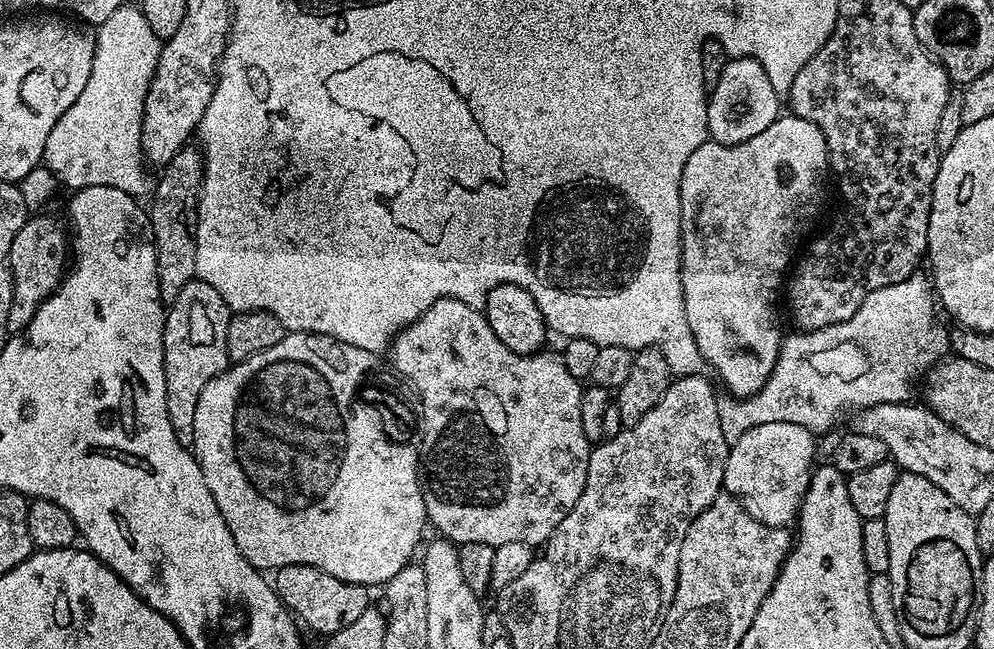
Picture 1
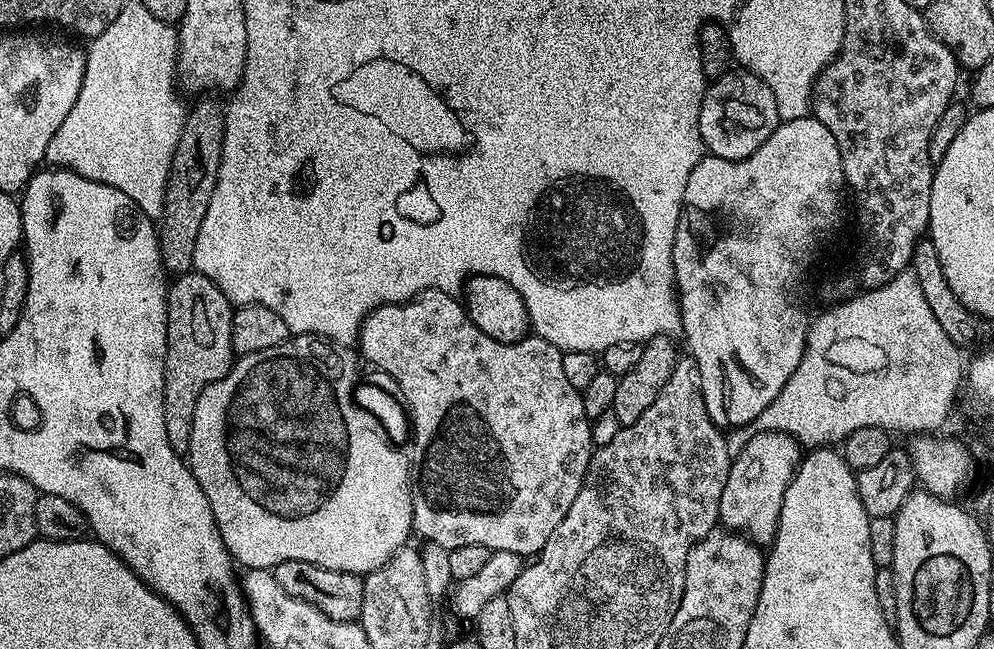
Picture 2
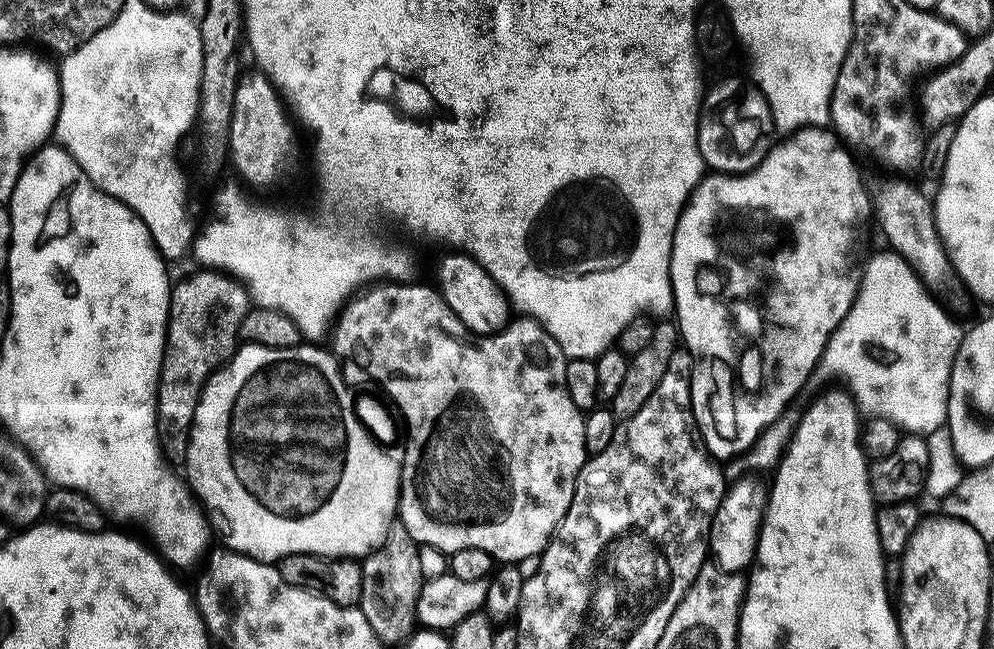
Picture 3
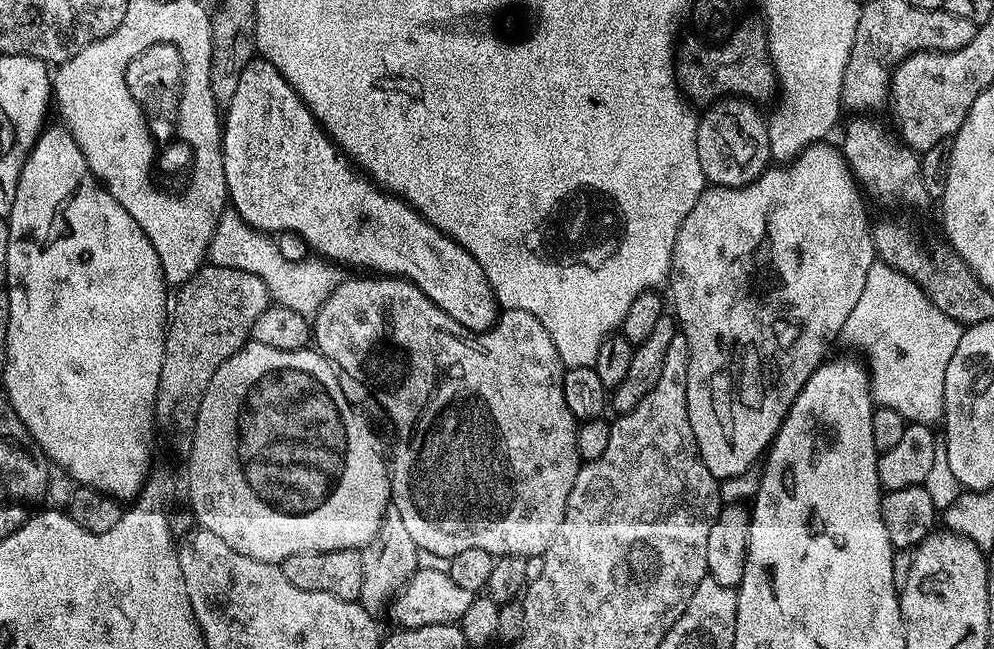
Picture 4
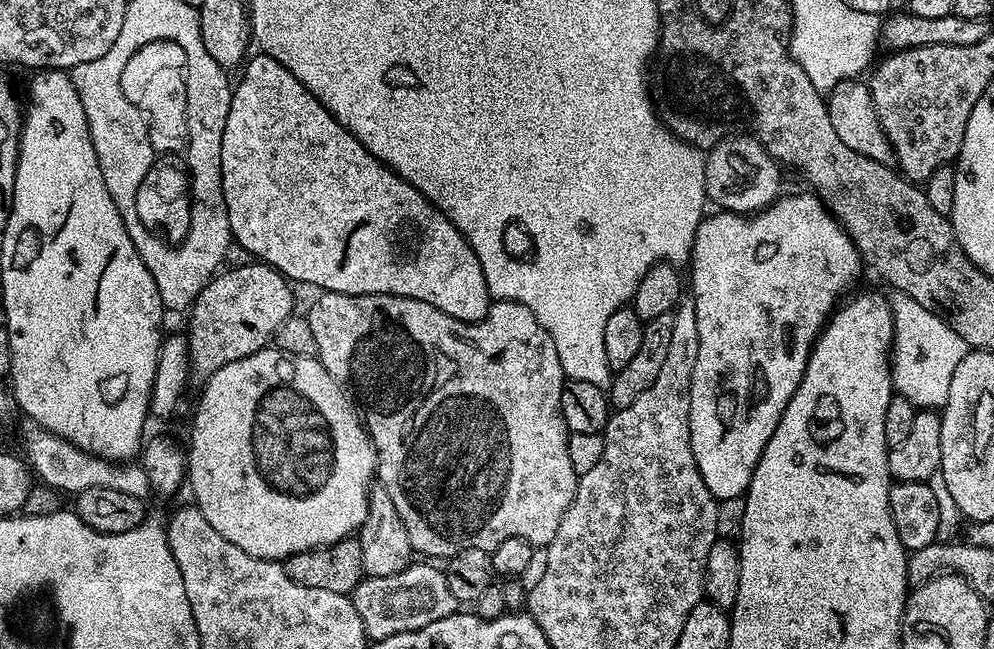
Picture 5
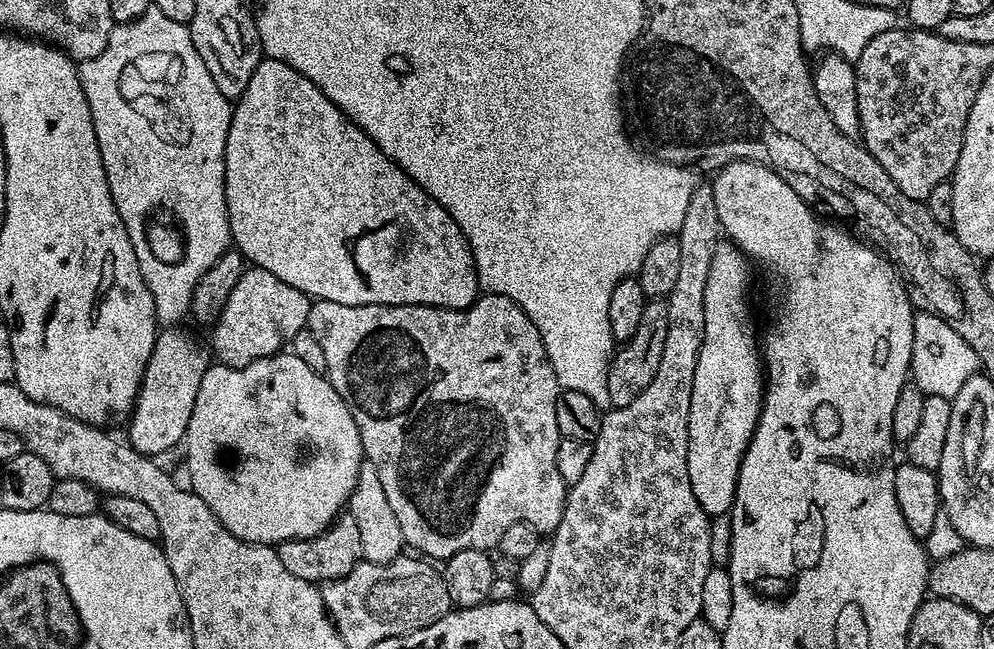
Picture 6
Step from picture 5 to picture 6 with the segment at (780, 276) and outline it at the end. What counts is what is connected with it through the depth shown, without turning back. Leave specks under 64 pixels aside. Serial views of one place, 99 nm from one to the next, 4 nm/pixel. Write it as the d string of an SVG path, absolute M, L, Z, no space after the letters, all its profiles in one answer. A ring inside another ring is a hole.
M721 242L716 245L714 258L710 262L710 274L706 278L706 326L704 327L704 337L702 338L702 350L700 351L700 361L698 366L694 366L694 390L690 390L690 422L688 423L688 469L690 470L690 487L694 490L694 498L698 498L698 506L706 510L709 518L713 516L726 516L731 513L732 503L736 497L736 482L738 470L742 458L748 449L748 443L752 441L752 435L756 429L756 423L760 417L760 407L764 404L763 391L766 387L766 368L762 363L762 352L756 348L756 332L752 329L752 320L748 317L748 283L752 280L753 269L750 261L735 244L731 242Z

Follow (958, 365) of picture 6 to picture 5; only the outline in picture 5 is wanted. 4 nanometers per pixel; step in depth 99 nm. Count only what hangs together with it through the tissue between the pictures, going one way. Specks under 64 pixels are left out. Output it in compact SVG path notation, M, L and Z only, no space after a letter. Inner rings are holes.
M896 292L891 297L892 306L892 387L920 410L943 409L950 394L950 378L958 362L962 362L970 345L940 316L926 306L914 302L906 294Z

